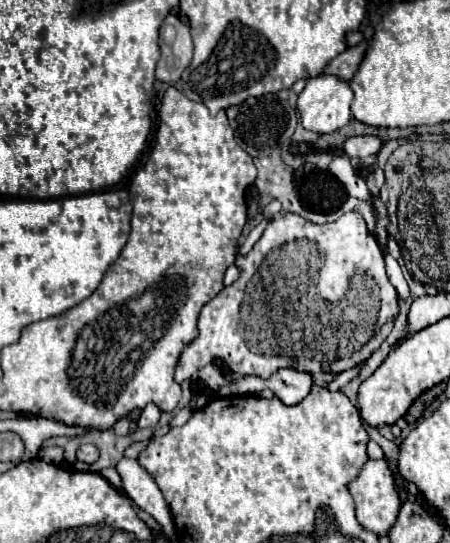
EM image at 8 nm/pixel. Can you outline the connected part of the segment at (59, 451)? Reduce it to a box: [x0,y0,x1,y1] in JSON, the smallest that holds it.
[38,447,64,464]

